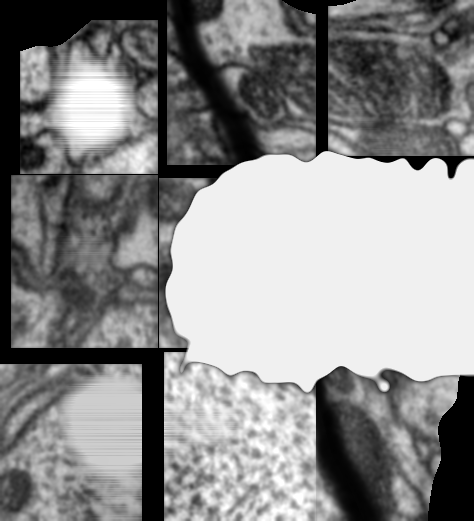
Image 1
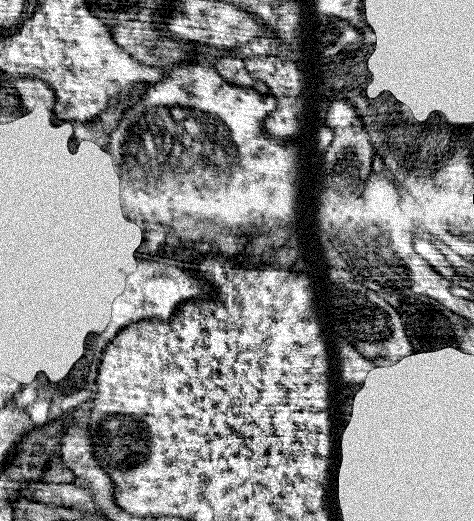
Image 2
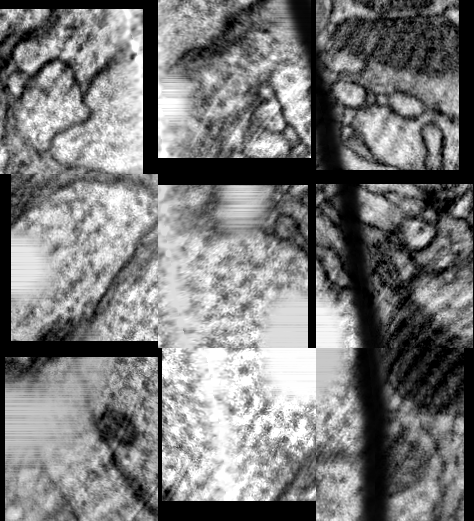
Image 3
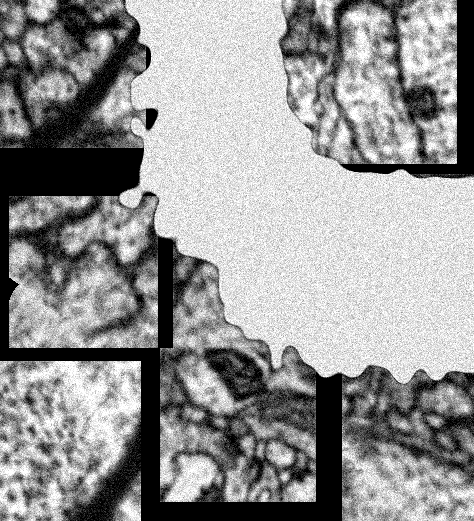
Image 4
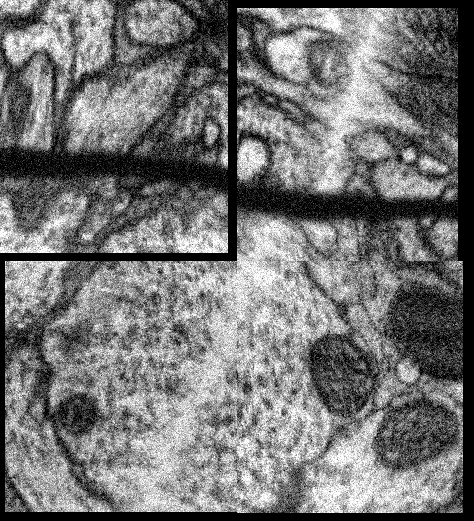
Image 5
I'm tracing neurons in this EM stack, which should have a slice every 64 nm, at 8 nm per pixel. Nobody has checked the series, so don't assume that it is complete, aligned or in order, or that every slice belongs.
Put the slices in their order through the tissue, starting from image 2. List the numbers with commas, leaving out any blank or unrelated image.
2, 1, 5, 3, 4

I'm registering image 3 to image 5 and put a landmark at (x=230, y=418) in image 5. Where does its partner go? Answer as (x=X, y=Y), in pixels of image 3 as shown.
(x=254, y=401)

